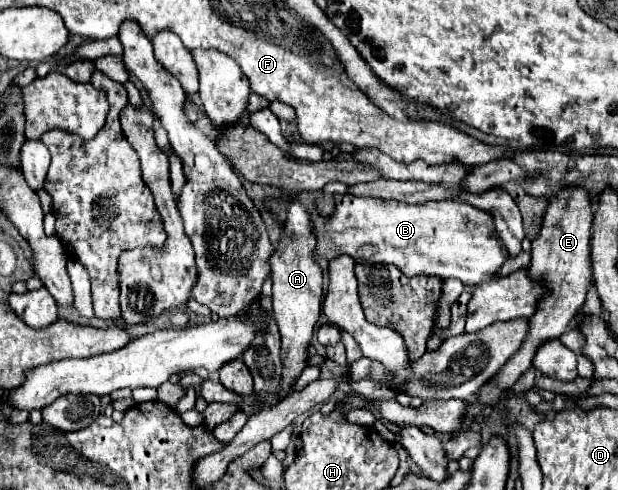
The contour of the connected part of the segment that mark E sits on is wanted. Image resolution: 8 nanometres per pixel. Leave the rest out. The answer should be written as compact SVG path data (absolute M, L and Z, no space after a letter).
M569 185L569 187L561 189L557 193L557 197L549 199L549 205L547 205L545 217L543 217L543 229L533 239L531 267L529 267L529 275L535 281L543 281L549 287L549 293L543 297L543 301L539 301L539 309L531 317L531 329L521 345L521 349L511 357L511 361L507 361L507 365L503 365L501 379L493 377L489 383L485 383L481 387L481 401L475 401L467 409L463 429L467 429L469 423L481 413L481 409L479 409L481 405L483 407L487 403L495 405L499 401L499 395L507 387L513 387L513 383L529 369L531 359L537 351L537 345L565 333L569 321L581 309L585 295L587 295L587 289L591 285L591 257L589 257L591 221L593 221L591 217L593 217L593 201L591 201L591 193L585 187Z

